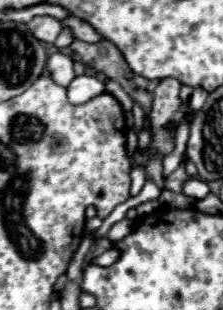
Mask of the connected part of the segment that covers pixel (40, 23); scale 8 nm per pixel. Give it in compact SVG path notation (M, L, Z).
M35 16L33 20L27 22L27 28L41 42L55 42L55 38L59 36L59 32L63 30L61 22L57 18L51 18L51 16Z

